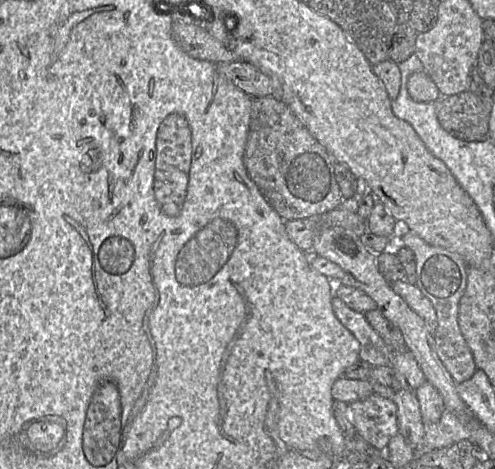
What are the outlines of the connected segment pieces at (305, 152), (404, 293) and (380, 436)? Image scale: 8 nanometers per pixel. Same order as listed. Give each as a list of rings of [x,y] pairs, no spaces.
[[[272,96],[252,98],[244,164],[252,181],[285,221],[322,215],[338,209],[342,203],[342,194],[334,173],[335,160],[294,116],[288,106]]]
[[[397,281],[391,284],[391,287],[393,291],[424,320],[429,331],[434,337],[434,333],[437,330],[438,321],[436,310],[431,301],[424,296],[416,285],[411,285],[404,281]]]
[[[373,393],[365,400],[347,404],[357,436],[376,450],[385,452],[390,439],[399,433],[395,403]]]

